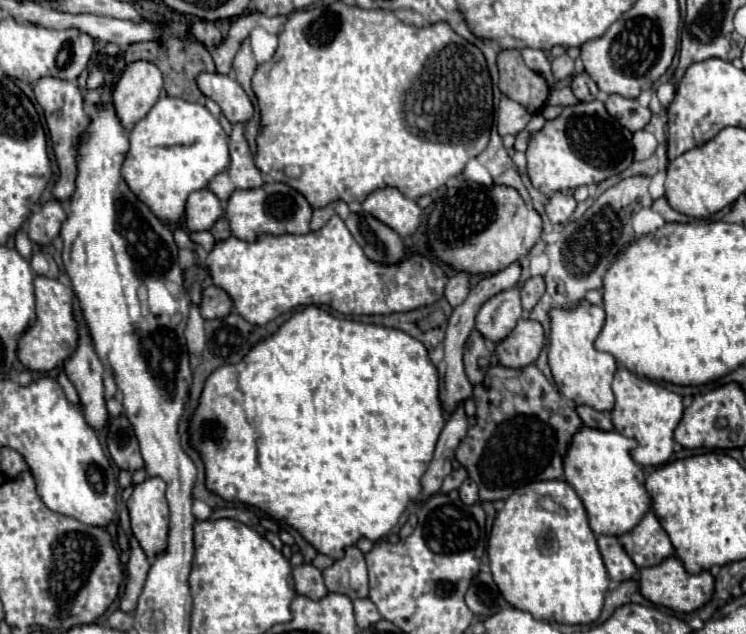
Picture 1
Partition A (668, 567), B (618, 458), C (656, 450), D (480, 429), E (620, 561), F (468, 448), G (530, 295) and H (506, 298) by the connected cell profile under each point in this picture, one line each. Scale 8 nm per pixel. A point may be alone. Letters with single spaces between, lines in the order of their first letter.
A
B
C
D F
E
G
H

